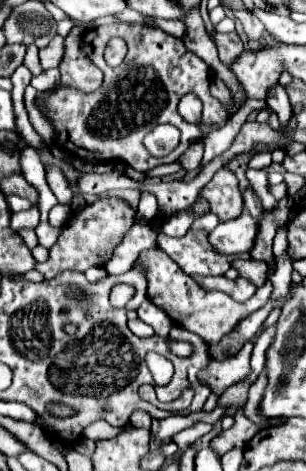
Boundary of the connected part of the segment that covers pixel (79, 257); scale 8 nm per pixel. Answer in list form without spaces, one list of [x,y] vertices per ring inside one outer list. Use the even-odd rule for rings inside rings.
[[[102,196],[92,204],[86,204],[80,212],[74,212],[72,218],[60,228],[56,244],[50,248],[50,258],[44,264],[36,264],[36,270],[42,272],[48,280],[62,274],[64,270],[86,272],[96,266],[102,268],[112,258],[114,248],[126,238],[128,230],[136,224],[136,210],[122,198]]]

